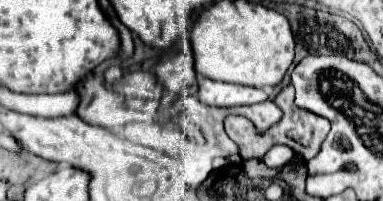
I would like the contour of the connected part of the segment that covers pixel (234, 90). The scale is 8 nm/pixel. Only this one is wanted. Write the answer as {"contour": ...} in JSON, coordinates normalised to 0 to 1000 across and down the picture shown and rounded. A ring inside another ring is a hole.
{"contour":[[[527,398],[517,438],[517,488],[543,527],[637,527],[700,498],[700,458],[653,428],[590,418],[564,398]]]}

